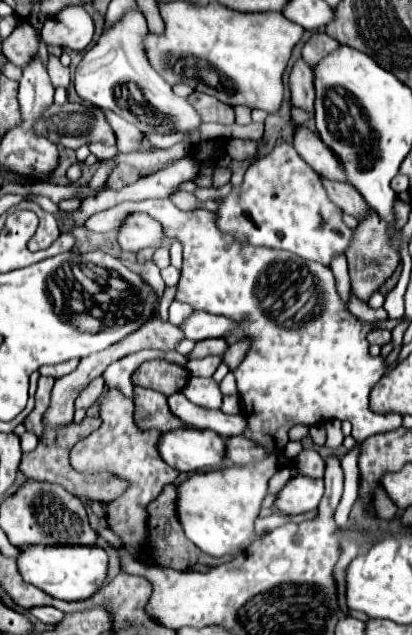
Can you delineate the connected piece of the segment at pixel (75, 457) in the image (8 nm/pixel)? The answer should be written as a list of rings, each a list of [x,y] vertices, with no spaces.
[[[109,388],[105,396],[99,402],[101,408],[101,428],[91,432],[87,438],[79,440],[69,454],[69,462],[75,470],[79,472],[101,472],[109,470],[111,474],[125,478],[131,486],[127,492],[105,504],[107,510],[107,526],[123,538],[127,544],[127,552],[137,560],[137,556],[143,552],[143,542],[147,540],[147,504],[155,500],[163,486],[171,484],[179,472],[171,468],[169,464],[163,462],[163,458],[157,452],[157,440],[159,440],[159,430],[139,430],[133,422],[133,402],[125,398],[119,390]]]

